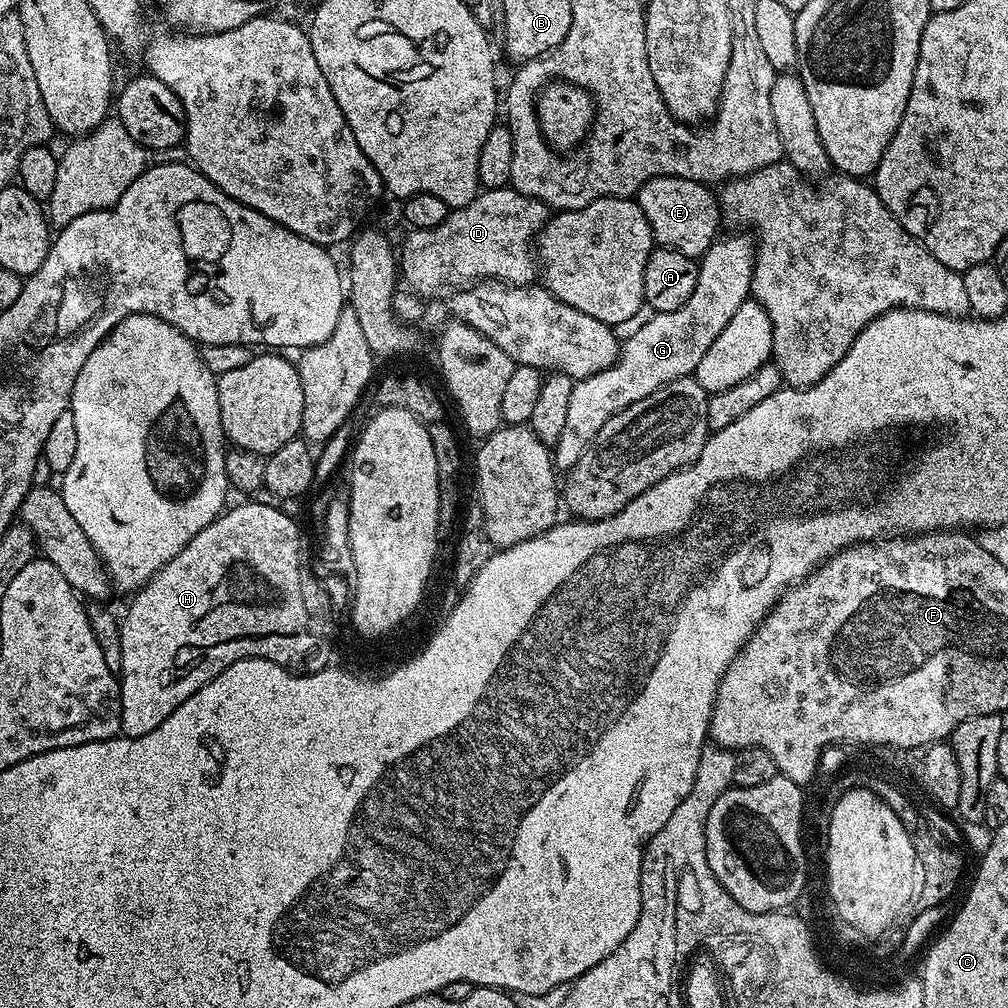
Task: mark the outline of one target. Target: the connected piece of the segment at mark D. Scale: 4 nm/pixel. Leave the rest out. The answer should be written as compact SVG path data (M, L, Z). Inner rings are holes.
M510 186L481 191L466 206L451 209L438 226L407 233L404 245L398 248L399 279L407 291L425 298L443 297L453 287L452 280L461 280L464 286L482 280L498 280L513 286L531 285L538 276L534 241L549 215L547 204L515 192Z

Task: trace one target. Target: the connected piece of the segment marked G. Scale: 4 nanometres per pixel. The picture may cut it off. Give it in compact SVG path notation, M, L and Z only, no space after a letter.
M748 234L728 235L732 236L717 239L699 257L698 286L694 286L694 294L690 294L678 310L655 313L642 330L637 330L629 340L621 343L620 357L609 368L573 383L566 426L562 429L562 438L558 438L554 445L557 469L572 468L574 462L582 458L582 450L590 446L594 434L598 434L614 414L626 410L626 406L634 402L642 402L646 394L654 394L654 390L678 378L693 375L698 362L702 362L702 354L706 354L714 338L726 330L726 322L738 314L738 306L750 298L752 271L756 265L753 237Z

